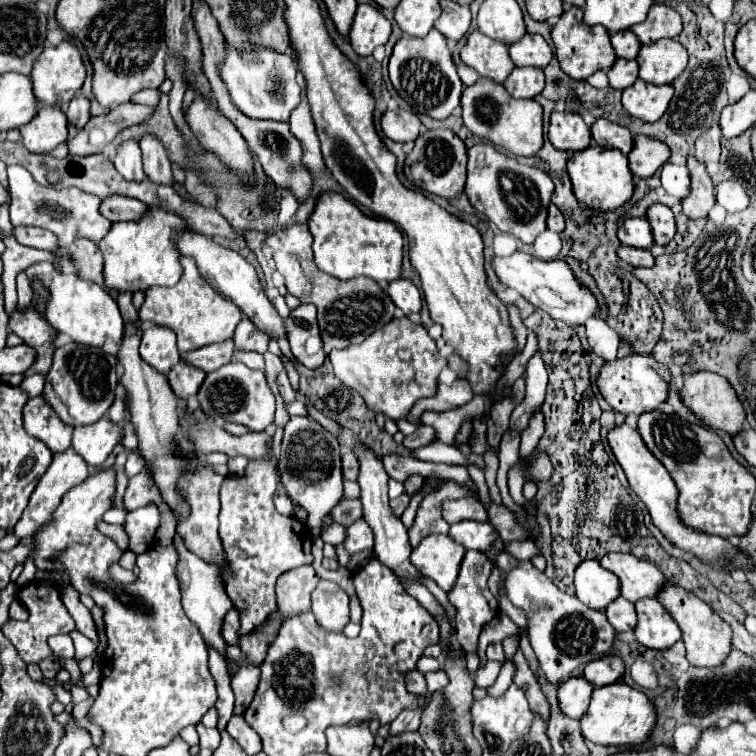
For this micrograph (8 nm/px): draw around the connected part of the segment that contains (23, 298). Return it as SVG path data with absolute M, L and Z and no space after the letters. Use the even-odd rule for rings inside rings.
M23 271L18 274L16 282L16 289L18 295L17 308L19 310L24 310L24 308L27 308L32 301L31 283Z

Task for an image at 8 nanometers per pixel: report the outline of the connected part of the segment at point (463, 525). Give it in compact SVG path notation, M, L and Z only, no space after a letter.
M462 520L450 526L448 536L452 540L456 540L458 544L462 544L464 548L470 550L490 550L494 548L494 540L496 540L496 530L490 522L476 522L476 520Z

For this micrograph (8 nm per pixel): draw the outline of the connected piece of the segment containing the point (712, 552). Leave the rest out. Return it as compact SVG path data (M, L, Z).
M628 424L612 428L608 432L608 444L610 444L616 460L620 462L620 466L622 466L622 470L624 470L628 482L630 482L630 488L646 504L654 526L658 526L658 530L666 536L666 540L670 540L670 544L674 544L676 548L680 548L684 552L694 554L702 564L710 566L712 570L744 570L744 572L754 570L754 560L750 560L750 556L746 552L742 552L740 548L732 546L726 538L712 536L712 534L688 528L682 522L682 518L680 518L680 514L676 510L680 492L678 492L672 476L666 472L666 468L662 468L660 460L646 448L646 444L640 438L636 428L630 428Z

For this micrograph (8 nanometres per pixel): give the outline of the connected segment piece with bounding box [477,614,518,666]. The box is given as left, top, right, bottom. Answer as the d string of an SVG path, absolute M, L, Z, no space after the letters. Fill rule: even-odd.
M498 614L490 624L486 624L478 640L477 655L480 658L480 666L487 663L486 648L490 642L502 642L506 636L512 634L518 634L518 626L506 614Z

